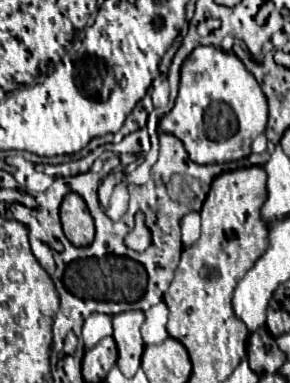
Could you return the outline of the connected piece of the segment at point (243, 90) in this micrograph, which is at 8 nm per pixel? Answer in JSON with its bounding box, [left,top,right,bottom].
[160,45,268,165]

